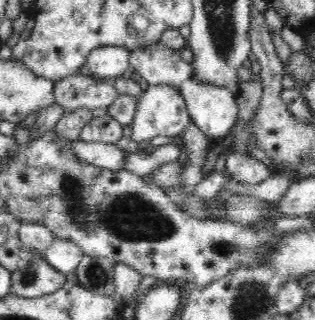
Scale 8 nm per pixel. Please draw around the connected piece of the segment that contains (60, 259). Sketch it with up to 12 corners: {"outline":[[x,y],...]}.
{"outline":[[54,238],[43,255],[52,267],[72,278],[84,250]]}

